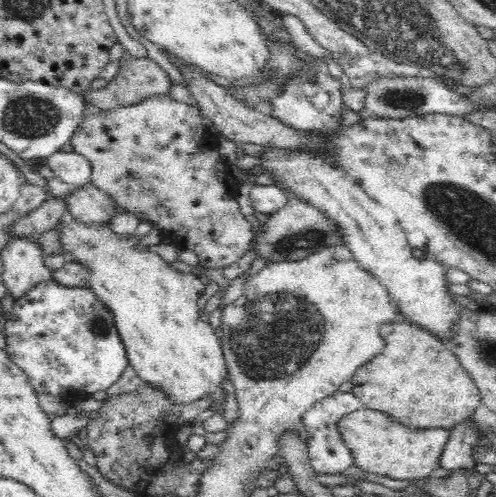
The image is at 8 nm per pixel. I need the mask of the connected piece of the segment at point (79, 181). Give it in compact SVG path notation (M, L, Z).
M58 151L48 156L42 162L48 164L56 177L66 184L76 188L91 182L92 166L77 152Z

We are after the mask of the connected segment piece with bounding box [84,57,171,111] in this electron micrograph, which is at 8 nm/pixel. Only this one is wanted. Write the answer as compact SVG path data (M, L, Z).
M150 57L123 61L119 73L100 89L84 93L85 99L109 111L120 105L136 104L143 98L168 93L171 79Z

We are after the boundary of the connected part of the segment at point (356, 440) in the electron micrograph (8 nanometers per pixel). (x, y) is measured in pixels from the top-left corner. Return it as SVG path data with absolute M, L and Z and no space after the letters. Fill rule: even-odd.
M360 408L337 422L338 432L354 457L356 468L394 480L428 477L439 466L439 458L450 438L450 429L415 429L396 422L386 413Z

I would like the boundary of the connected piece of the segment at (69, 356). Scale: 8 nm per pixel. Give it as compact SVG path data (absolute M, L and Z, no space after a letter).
M53 279L36 284L25 292L26 296L14 302L12 312L2 323L6 339L5 353L14 364L22 368L38 394L52 394L70 403L76 397L92 396L94 392L107 391L128 366L124 343L118 334L114 316L90 288L69 288L56 284Z

